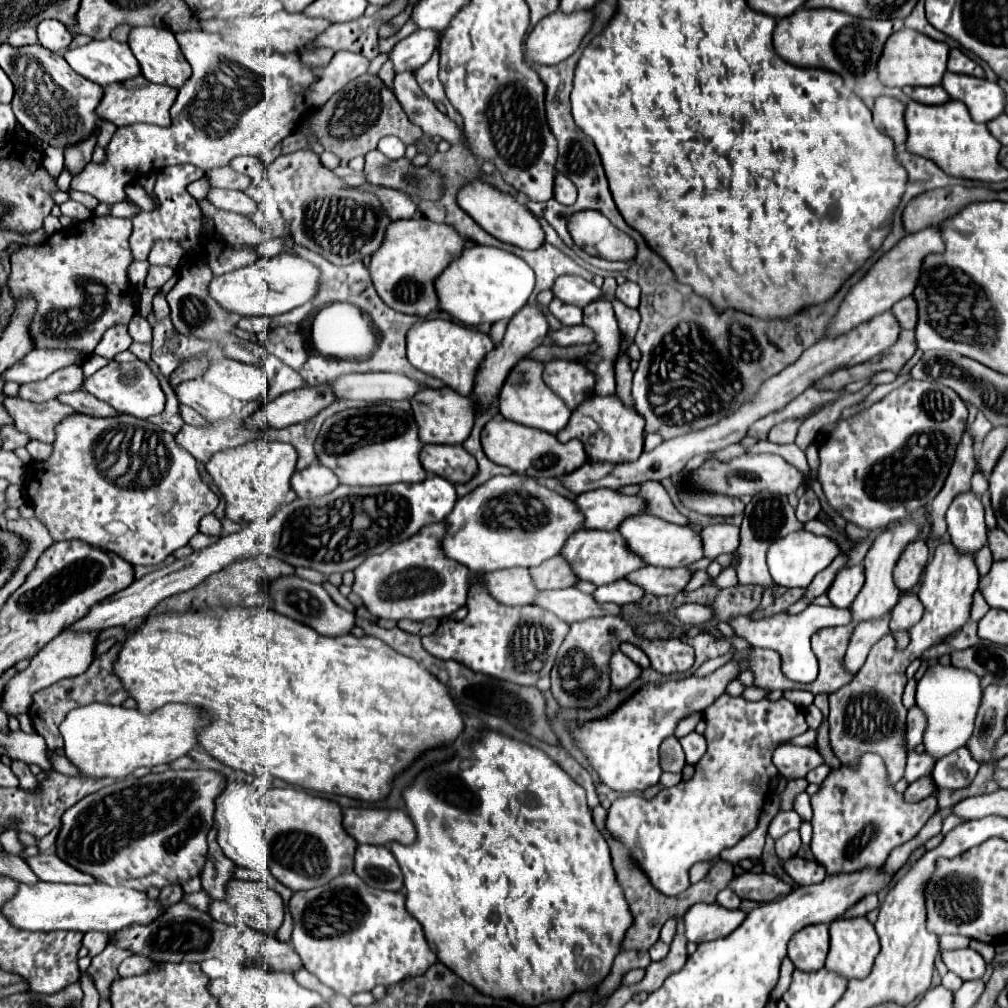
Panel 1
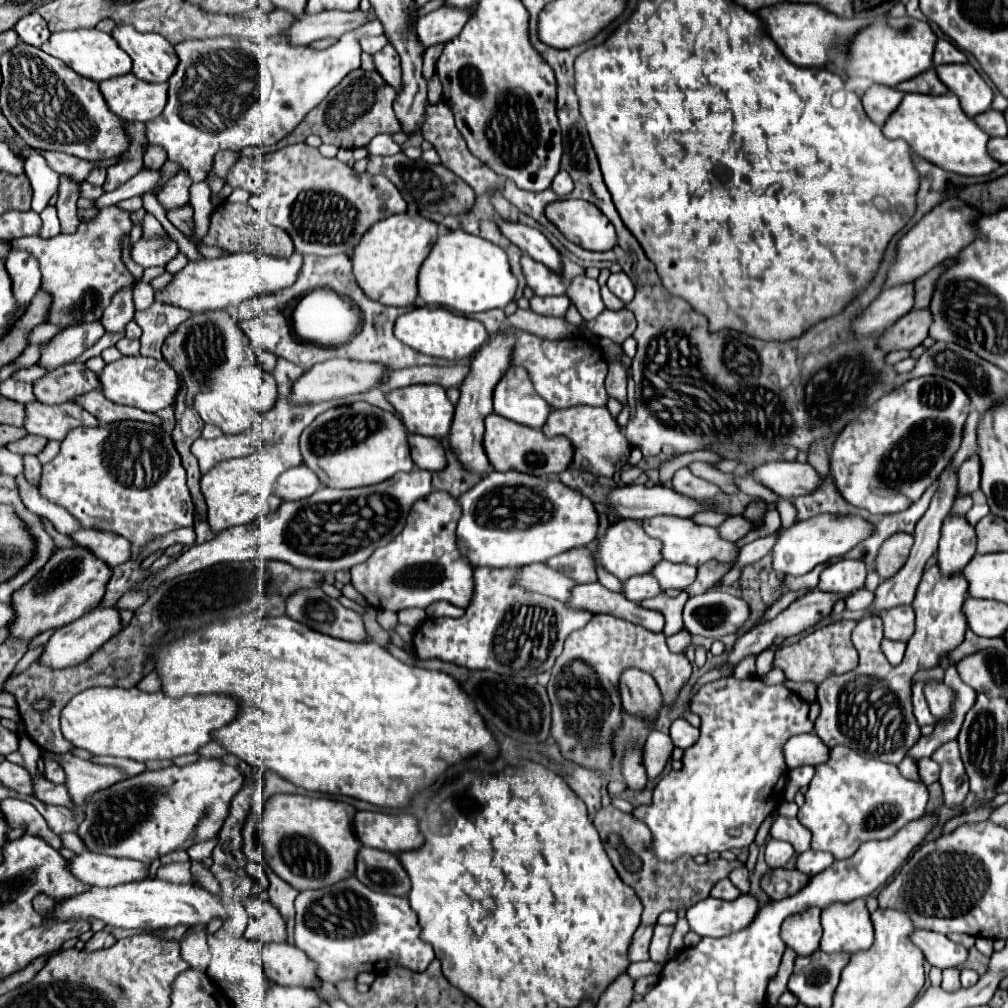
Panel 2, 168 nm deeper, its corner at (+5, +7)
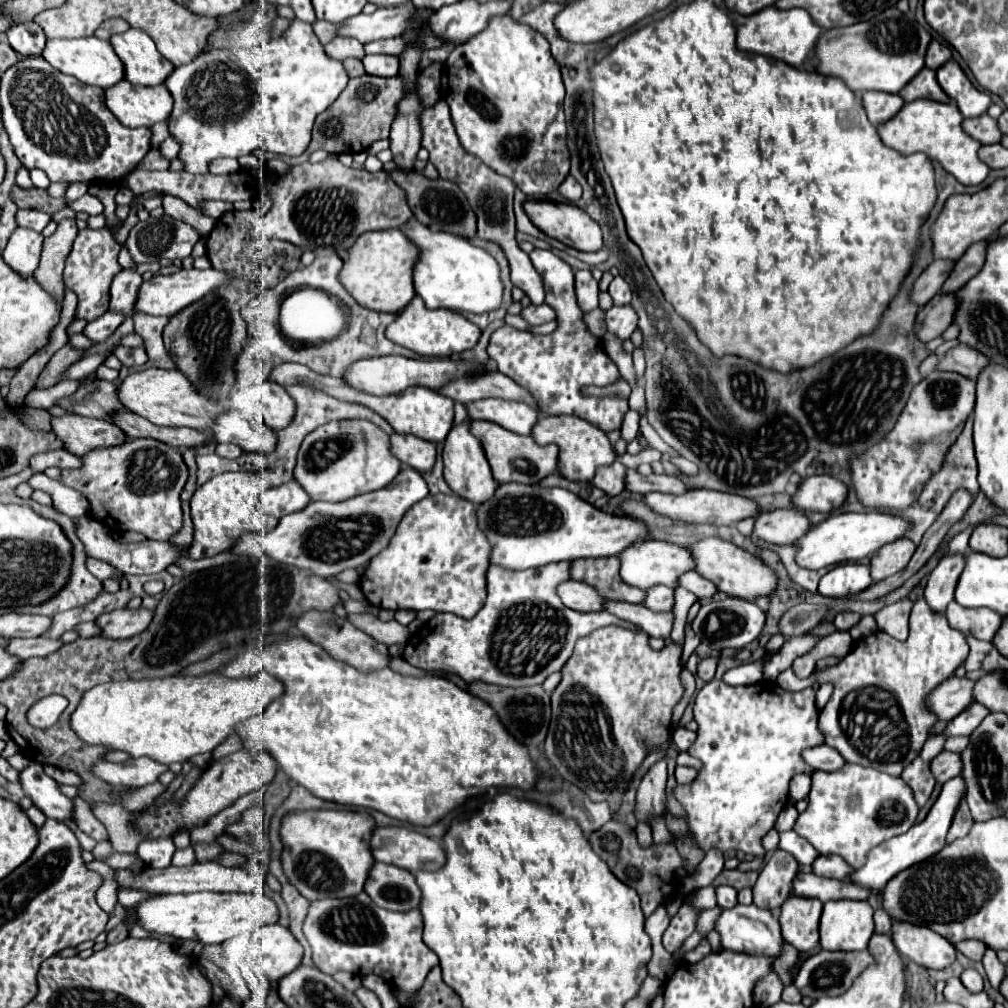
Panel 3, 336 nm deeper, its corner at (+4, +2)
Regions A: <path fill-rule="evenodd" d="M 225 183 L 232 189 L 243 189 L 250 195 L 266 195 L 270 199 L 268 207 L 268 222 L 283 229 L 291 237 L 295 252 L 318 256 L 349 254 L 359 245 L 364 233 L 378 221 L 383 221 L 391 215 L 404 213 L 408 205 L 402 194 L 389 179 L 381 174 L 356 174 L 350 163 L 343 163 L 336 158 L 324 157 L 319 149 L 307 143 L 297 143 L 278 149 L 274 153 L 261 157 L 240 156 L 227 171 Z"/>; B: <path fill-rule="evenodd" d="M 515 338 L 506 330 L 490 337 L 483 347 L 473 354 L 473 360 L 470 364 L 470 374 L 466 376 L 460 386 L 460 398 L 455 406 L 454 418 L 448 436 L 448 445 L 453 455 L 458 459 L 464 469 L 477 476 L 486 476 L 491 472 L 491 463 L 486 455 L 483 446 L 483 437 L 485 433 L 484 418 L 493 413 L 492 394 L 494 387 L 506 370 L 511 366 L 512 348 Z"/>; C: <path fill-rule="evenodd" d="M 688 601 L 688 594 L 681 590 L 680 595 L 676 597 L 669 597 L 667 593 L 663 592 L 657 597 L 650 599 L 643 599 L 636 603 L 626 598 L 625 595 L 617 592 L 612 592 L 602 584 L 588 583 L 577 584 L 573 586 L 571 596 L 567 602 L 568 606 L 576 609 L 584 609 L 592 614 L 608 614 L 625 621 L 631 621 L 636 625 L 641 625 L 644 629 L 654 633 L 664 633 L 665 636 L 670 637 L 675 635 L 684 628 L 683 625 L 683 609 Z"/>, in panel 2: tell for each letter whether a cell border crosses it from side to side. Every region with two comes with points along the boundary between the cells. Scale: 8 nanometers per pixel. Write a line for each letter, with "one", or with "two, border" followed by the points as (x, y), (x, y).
A: one
B: one
C: two, border (638, 604), (651, 610), (657, 610), (663, 616), (664, 625), (662, 631)

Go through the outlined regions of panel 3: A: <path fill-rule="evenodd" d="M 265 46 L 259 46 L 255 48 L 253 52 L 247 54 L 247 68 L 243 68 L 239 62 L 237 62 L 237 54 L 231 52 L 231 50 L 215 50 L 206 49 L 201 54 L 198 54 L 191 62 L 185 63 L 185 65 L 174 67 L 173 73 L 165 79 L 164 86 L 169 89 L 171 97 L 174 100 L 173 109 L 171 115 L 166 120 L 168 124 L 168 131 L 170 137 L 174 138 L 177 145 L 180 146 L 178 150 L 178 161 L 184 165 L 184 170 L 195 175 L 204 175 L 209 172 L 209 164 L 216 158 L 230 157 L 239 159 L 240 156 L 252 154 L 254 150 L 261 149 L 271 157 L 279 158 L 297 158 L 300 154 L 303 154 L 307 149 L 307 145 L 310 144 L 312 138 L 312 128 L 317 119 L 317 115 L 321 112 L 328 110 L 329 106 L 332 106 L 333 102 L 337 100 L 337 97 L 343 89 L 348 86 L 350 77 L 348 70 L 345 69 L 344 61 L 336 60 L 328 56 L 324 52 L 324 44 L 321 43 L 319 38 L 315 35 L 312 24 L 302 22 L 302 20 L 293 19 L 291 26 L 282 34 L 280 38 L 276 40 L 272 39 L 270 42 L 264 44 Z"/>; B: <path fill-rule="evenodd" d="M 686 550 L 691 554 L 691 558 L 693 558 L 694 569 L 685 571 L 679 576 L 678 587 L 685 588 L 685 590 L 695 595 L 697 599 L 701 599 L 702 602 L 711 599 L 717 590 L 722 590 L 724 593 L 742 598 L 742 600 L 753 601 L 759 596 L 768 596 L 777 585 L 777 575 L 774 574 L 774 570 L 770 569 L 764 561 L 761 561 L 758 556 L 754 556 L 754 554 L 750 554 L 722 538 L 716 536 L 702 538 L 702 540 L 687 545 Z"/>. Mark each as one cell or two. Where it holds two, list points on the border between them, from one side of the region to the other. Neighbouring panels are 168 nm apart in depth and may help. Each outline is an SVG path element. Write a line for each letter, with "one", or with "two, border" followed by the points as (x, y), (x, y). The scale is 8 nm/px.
A: one
B: two, border (693, 569), (708, 579), (718, 589)

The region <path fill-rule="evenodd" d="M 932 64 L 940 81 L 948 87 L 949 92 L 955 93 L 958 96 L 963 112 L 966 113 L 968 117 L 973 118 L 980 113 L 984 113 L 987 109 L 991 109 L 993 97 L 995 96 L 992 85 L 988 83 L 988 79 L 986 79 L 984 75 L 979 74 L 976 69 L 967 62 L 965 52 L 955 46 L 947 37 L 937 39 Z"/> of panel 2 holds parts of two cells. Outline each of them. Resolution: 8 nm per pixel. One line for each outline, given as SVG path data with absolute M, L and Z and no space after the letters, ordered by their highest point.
M946 38L937 39L934 54L932 57L933 68L938 65L966 63L967 56L963 50L955 46L951 40Z
M969 62L938 65L935 70L949 92L958 96L968 117L973 118L991 109L995 96L992 85Z

